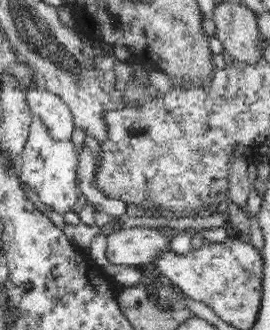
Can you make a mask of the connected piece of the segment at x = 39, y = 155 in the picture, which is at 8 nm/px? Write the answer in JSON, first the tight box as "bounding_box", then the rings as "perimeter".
{"bounding_box":[20,116,80,213],"perimeter":[[[34,116],[20,159],[22,159],[20,182],[32,188],[33,193],[38,195],[38,201],[58,213],[72,211],[80,194],[75,182],[79,159],[73,143],[71,141],[57,143],[54,139],[50,139],[43,122]]]}

